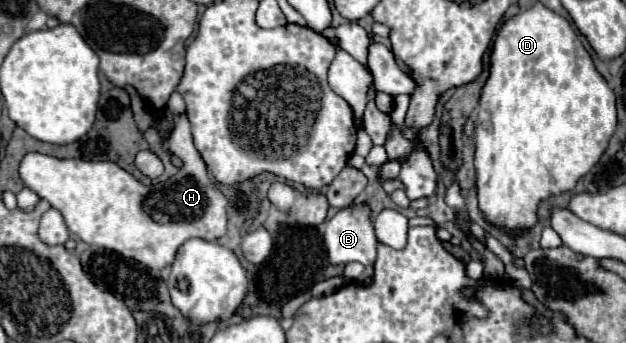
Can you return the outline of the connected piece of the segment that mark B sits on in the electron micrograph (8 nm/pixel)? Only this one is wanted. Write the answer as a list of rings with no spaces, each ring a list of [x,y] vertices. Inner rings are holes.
[[[356,205],[340,209],[326,221],[324,247],[332,265],[360,261],[370,267],[376,259],[376,235],[370,211]]]

